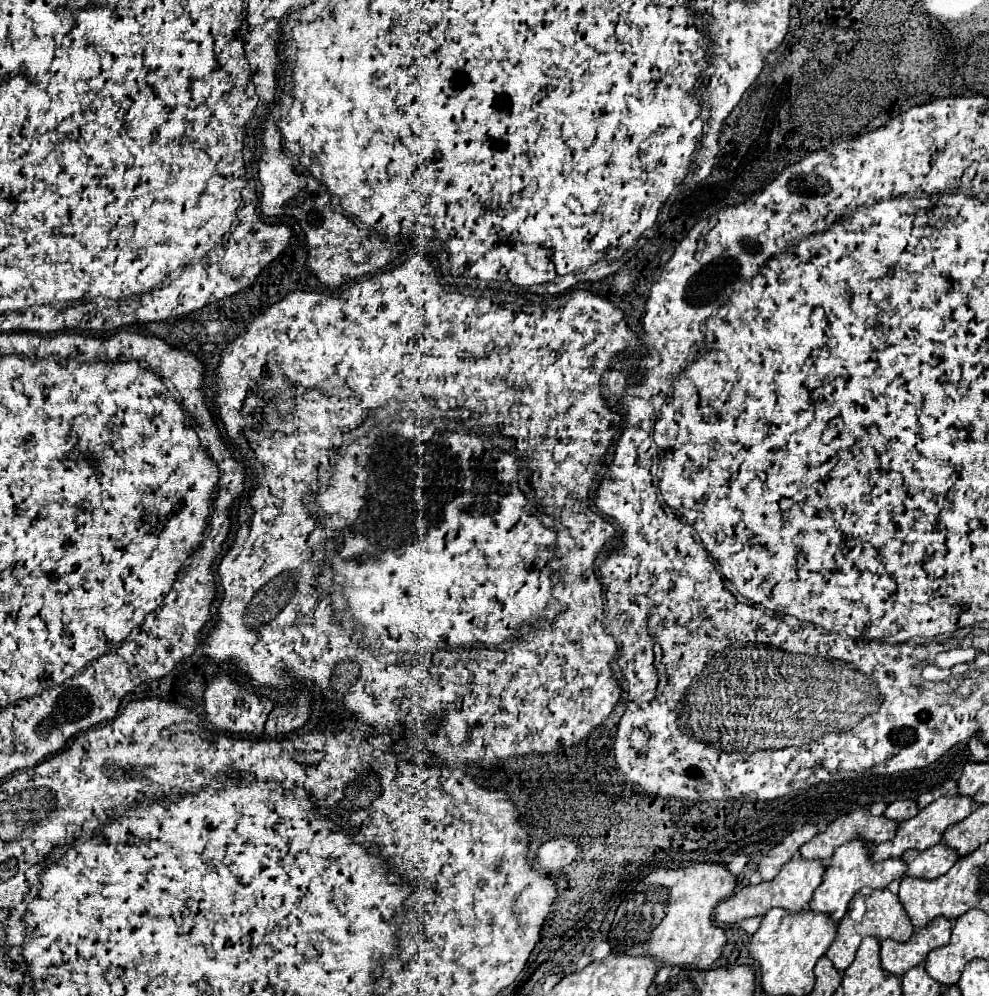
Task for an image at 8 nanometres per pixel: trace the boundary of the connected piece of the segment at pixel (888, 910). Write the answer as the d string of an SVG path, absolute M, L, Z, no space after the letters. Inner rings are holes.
M884 888L884 890L862 890L860 894L866 894L866 896L853 899L846 915L838 924L834 942L830 944L830 948L826 952L826 958L830 958L834 968L840 970L840 972L846 970L854 962L854 954L856 954L860 942L866 936L874 936L878 940L892 938L896 942L906 942L914 934L914 928L912 928L910 920L906 920L908 916L906 916L898 896L892 894L888 888Z

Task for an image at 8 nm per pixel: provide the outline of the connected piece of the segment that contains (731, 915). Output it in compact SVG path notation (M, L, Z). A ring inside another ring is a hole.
M794 854L792 860L788 860L782 870L776 874L770 882L760 882L758 886L746 886L732 894L730 898L722 900L714 910L714 920L718 926L724 924L736 924L752 916L764 916L770 908L784 908L788 912L800 912L806 908L808 900L812 898L812 892L818 888L824 874L824 866L820 860L802 860L800 854Z

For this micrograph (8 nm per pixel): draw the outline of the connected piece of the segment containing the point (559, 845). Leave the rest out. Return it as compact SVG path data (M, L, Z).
M566 838L550 840L538 850L538 866L546 870L560 870L578 856L578 844Z

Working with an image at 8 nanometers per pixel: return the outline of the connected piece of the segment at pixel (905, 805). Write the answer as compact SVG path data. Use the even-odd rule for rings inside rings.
M898 800L898 802L892 802L884 810L884 816L894 820L894 822L902 822L906 818L912 818L916 812L918 812L918 806L914 800Z

